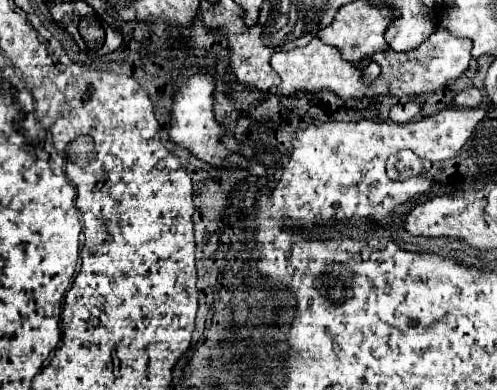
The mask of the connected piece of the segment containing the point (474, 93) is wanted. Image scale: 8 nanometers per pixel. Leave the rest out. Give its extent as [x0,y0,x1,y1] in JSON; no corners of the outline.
[455,88,481,108]

